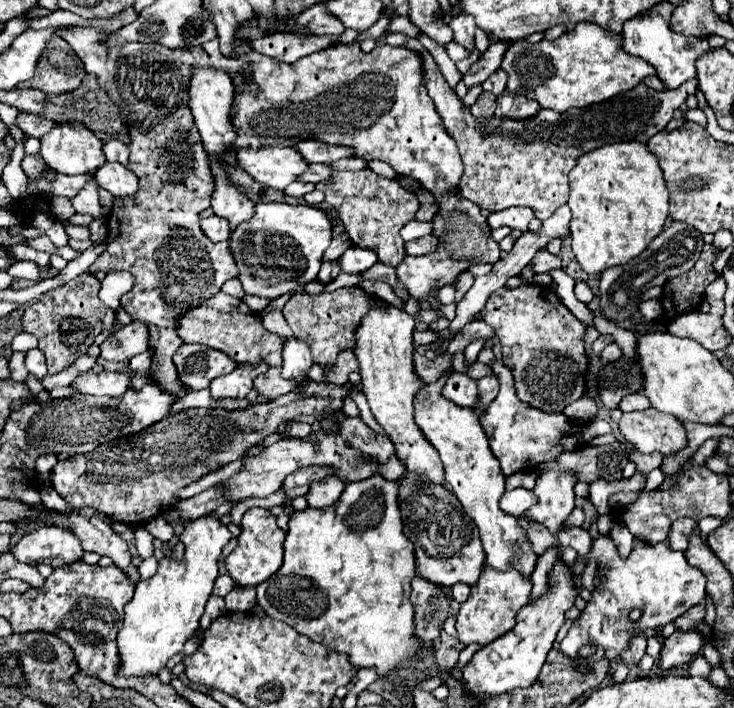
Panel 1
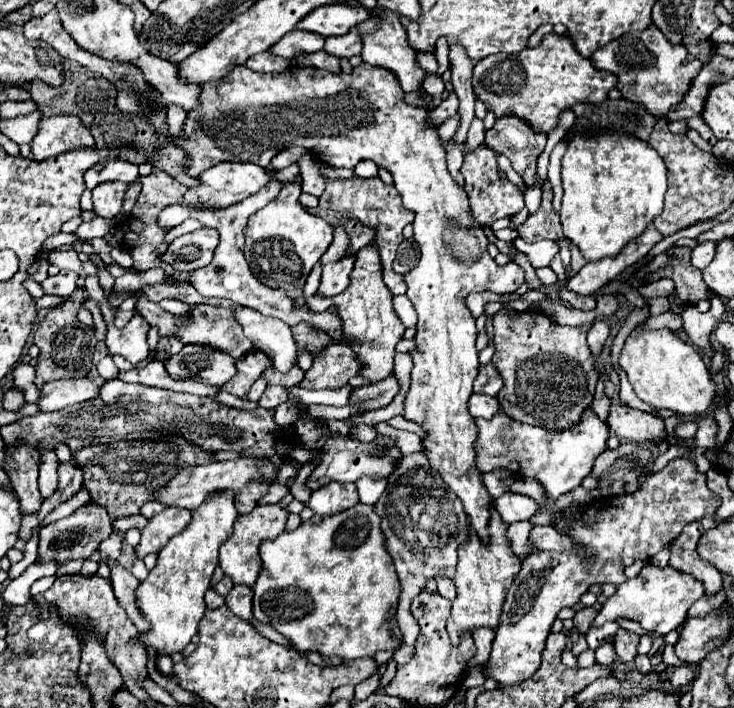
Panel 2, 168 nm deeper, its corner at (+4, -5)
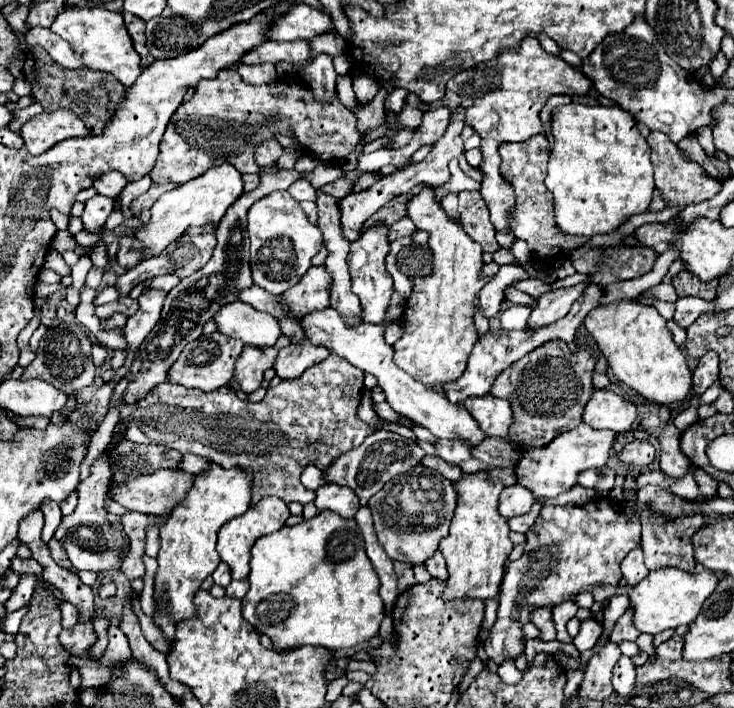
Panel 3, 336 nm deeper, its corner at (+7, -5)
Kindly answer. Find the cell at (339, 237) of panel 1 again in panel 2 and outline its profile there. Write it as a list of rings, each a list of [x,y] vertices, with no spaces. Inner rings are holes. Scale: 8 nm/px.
[[[354,220],[354,224],[350,226],[348,232],[350,232],[350,254],[374,240],[374,230],[362,226],[358,220]]]

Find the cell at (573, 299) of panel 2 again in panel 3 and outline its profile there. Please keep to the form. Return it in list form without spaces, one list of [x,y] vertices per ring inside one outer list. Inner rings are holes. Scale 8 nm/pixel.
[[[621,300],[609,306],[599,306],[587,314],[585,326],[607,358],[613,374],[647,402],[663,406],[683,402],[689,396],[693,388],[693,372],[683,350],[673,340],[667,320],[659,316],[653,306],[645,306],[637,300]]]

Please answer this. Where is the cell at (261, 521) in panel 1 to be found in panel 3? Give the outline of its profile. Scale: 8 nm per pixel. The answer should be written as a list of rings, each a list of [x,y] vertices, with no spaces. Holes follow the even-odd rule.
[[[269,496],[259,500],[259,504],[255,508],[249,508],[243,516],[237,516],[233,520],[229,520],[221,530],[219,530],[219,540],[217,540],[217,552],[221,556],[221,560],[225,564],[229,564],[231,568],[231,576],[235,580],[243,580],[249,576],[249,550],[255,544],[255,540],[263,534],[271,534],[275,530],[279,530],[285,520],[289,518],[289,510],[287,504],[277,498],[277,496]]]

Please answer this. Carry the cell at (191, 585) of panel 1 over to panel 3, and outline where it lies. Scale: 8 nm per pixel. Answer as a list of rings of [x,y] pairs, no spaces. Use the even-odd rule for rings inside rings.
[[[211,464],[209,470],[195,480],[195,488],[187,494],[187,500],[171,512],[165,526],[161,528],[161,550],[157,556],[159,568],[155,572],[155,602],[159,612],[169,616],[173,624],[181,620],[191,620],[197,616],[197,608],[193,604],[193,598],[197,590],[201,588],[203,580],[215,572],[219,566],[219,554],[215,548],[217,532],[219,528],[229,522],[231,518],[237,518],[239,514],[245,514],[251,500],[251,476],[247,472],[237,468],[221,468],[217,464]],[[161,598],[167,598],[167,602],[161,602]]]

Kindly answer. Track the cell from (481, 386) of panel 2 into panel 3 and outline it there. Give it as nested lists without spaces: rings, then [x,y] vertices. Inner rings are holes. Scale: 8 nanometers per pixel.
[[[589,284],[585,288],[583,296],[571,306],[569,314],[565,318],[549,324],[549,326],[541,326],[537,330],[509,330],[509,332],[505,332],[505,330],[489,330],[483,338],[477,340],[477,344],[475,344],[475,348],[473,348],[473,352],[469,356],[469,364],[467,364],[465,374],[459,380],[447,384],[449,402],[457,404],[457,402],[463,402],[467,396],[485,396],[485,394],[489,394],[491,384],[495,382],[495,376],[499,376],[499,372],[503,372],[503,368],[509,368],[515,360],[519,360],[527,352],[531,352],[531,348],[543,344],[547,340],[565,340],[565,342],[573,344],[573,338],[575,338],[581,322],[585,320],[587,312],[597,308],[601,298],[603,298],[603,288],[599,284]]]

